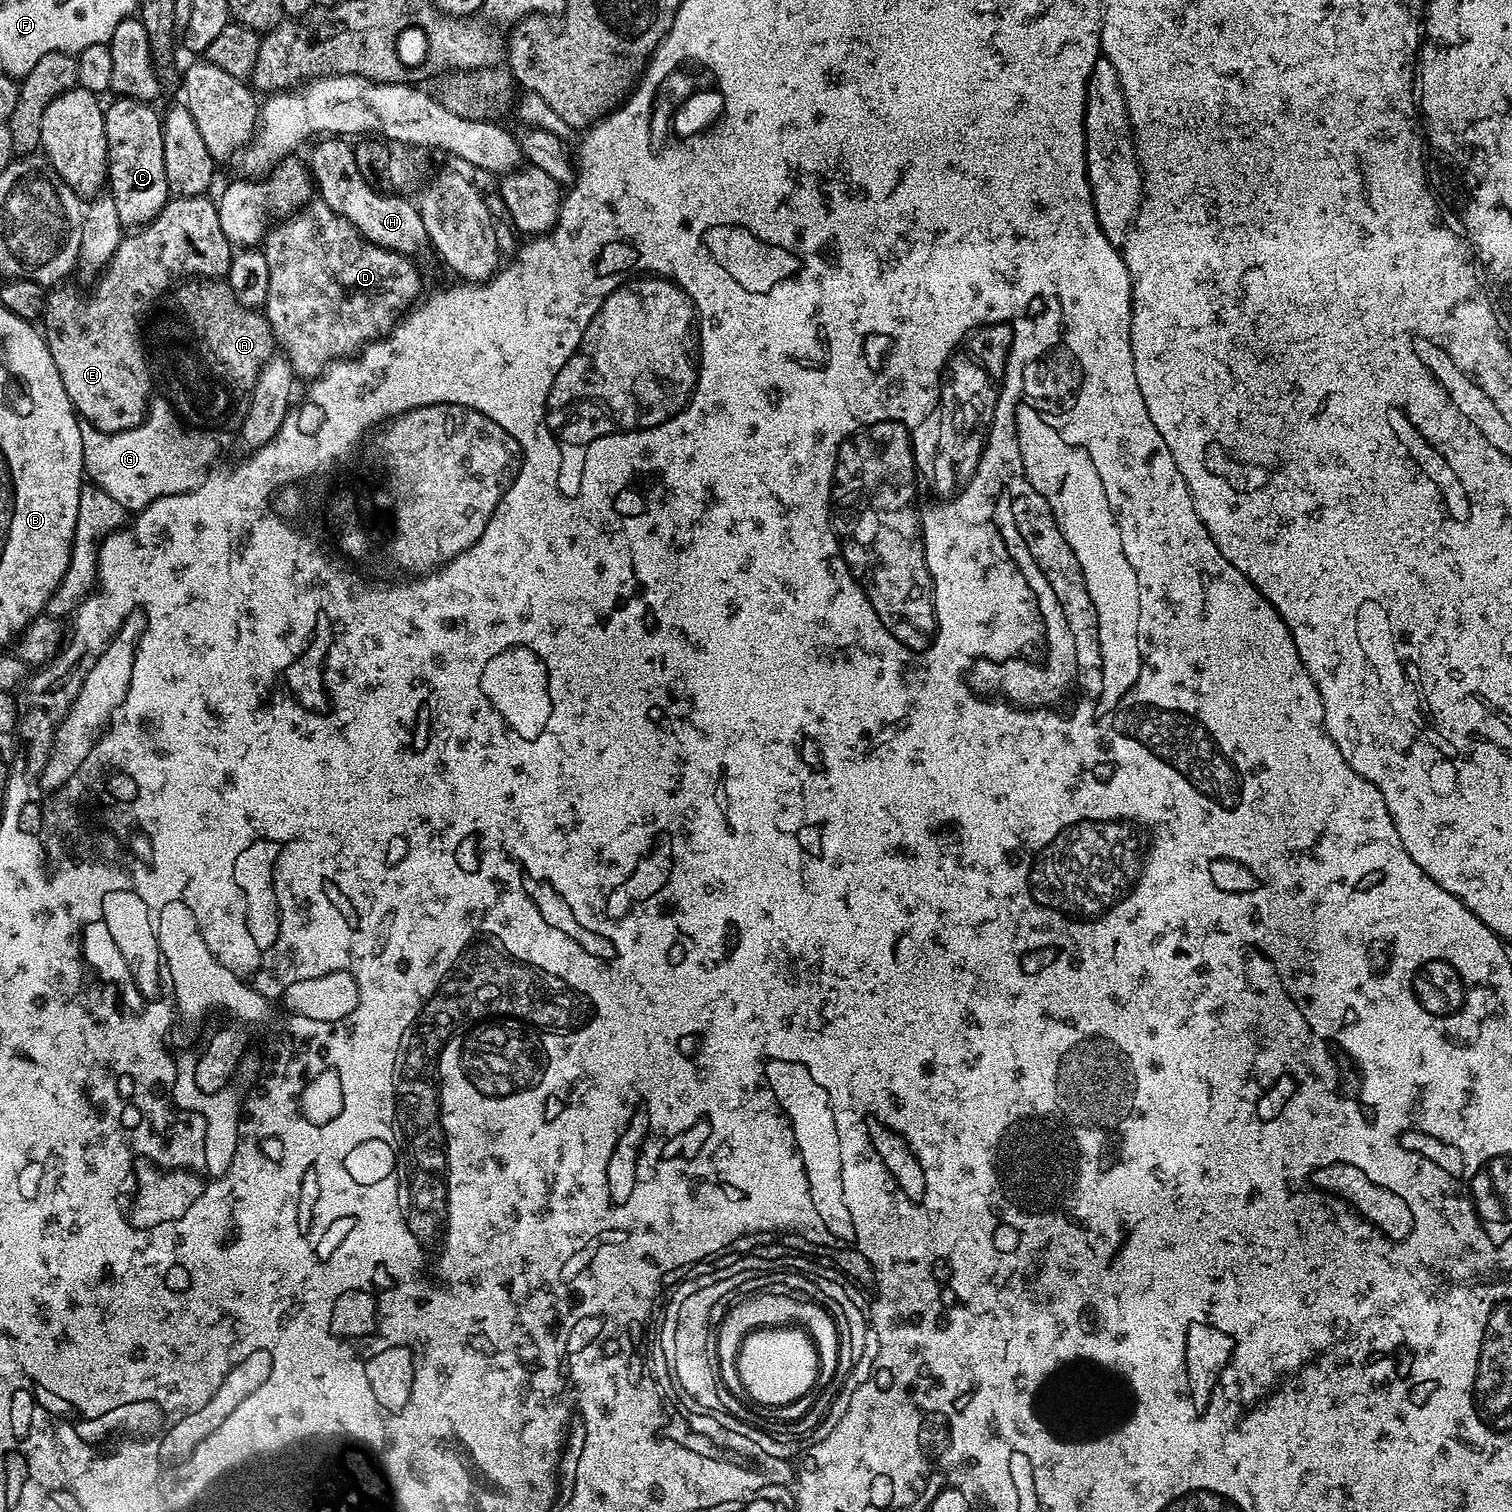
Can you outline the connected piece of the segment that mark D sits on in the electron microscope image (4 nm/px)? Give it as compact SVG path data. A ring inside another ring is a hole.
M312 198L295 214L289 215L279 222L281 224L277 228L272 226L267 229L262 241L262 251L266 258L266 270L270 270L270 290L262 311L268 317L275 343L279 347L280 344L284 347L281 348L283 355L287 356L288 361L292 363L293 373L297 377L308 376L307 378L316 378L329 364L357 355L364 345L371 344L373 340L379 340L381 336L387 336L392 331L397 320L413 304L417 303L418 297L421 295L420 272L412 265L413 261L409 257L403 256L400 252L394 252L391 248L380 248L376 244L371 244L365 236L361 236L357 228L350 226L350 222L346 222L346 218L334 214L334 210L330 210L330 206L326 206L326 202L322 199Z

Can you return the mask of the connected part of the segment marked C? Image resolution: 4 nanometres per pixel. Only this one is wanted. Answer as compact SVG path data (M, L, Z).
M122 96L113 101L112 105L104 108L108 147L106 184L114 198L114 206L118 206L121 225L143 226L155 220L170 199L162 146L164 122L161 113L156 113L147 100L133 100L131 96Z

